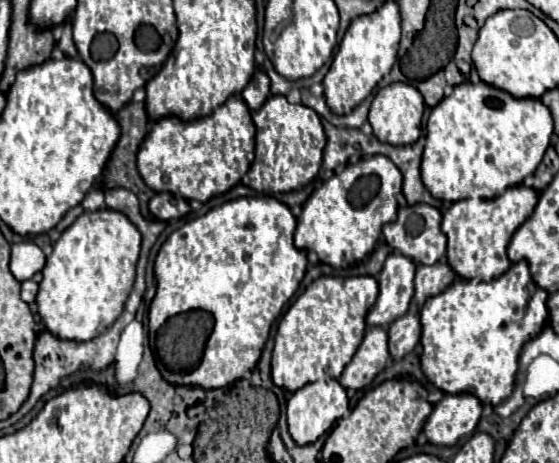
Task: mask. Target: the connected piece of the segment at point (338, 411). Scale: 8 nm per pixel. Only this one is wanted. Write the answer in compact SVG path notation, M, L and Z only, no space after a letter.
M322 377L314 383L304 385L302 389L294 391L292 397L288 399L288 429L292 439L298 445L308 445L314 443L318 437L322 437L346 413L350 411L346 389L332 377Z

